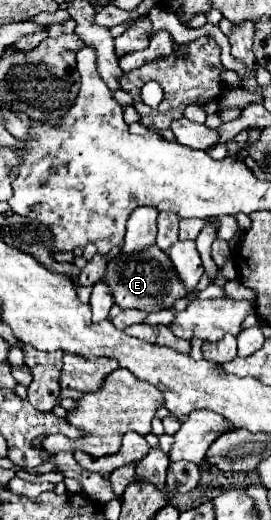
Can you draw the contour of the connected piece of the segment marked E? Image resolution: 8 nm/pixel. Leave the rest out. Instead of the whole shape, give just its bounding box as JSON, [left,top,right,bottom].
[102,246,186,312]

